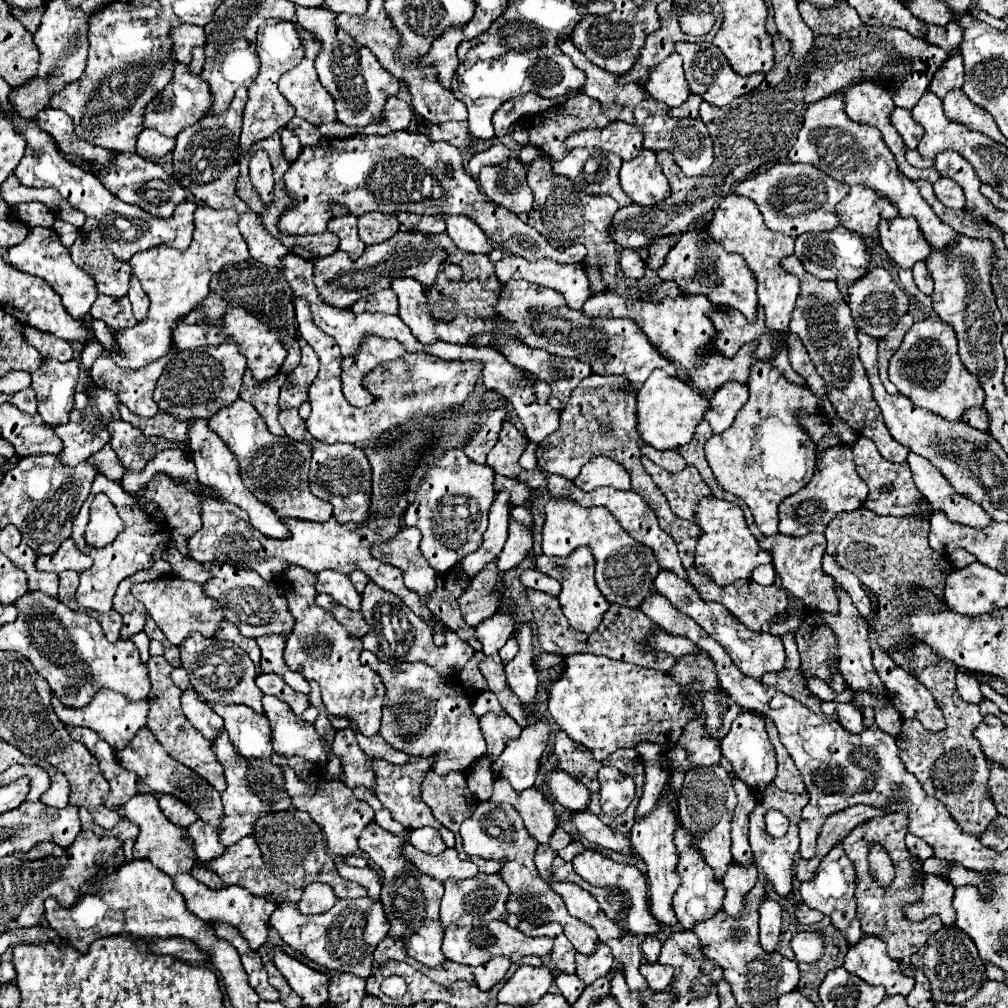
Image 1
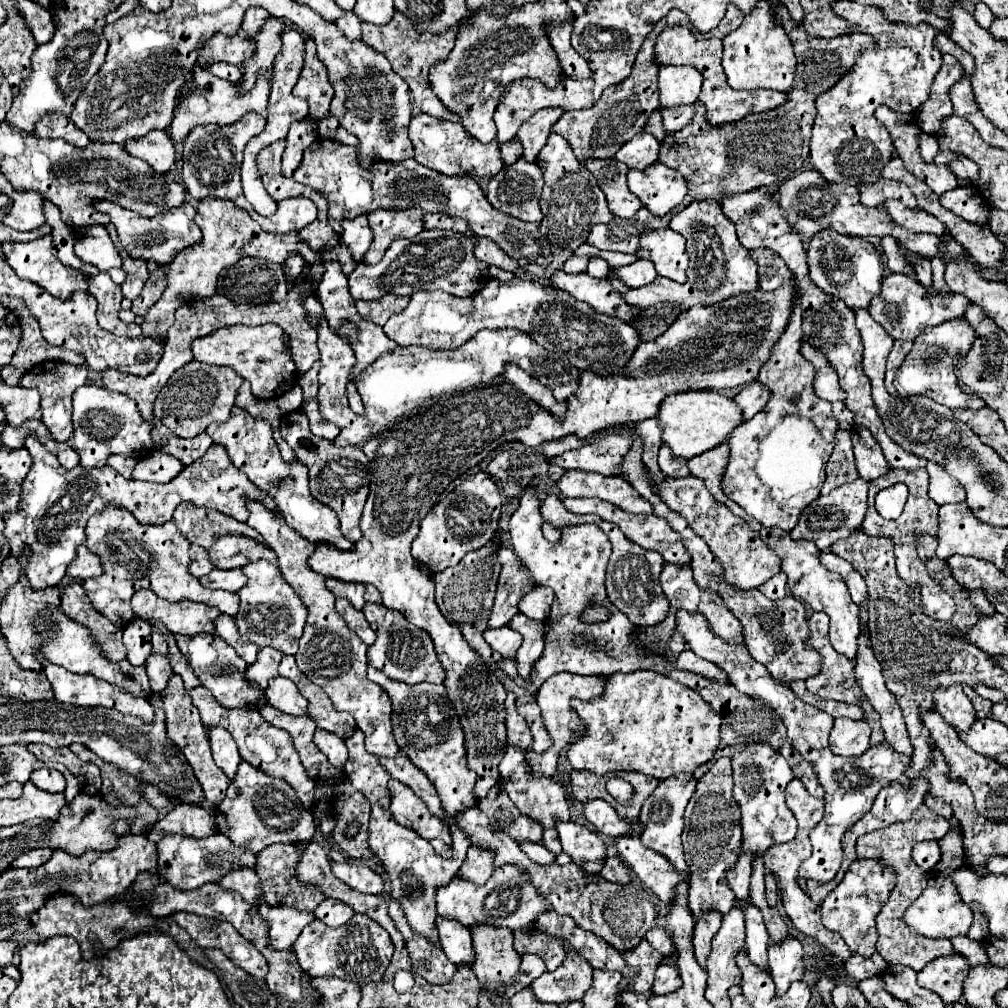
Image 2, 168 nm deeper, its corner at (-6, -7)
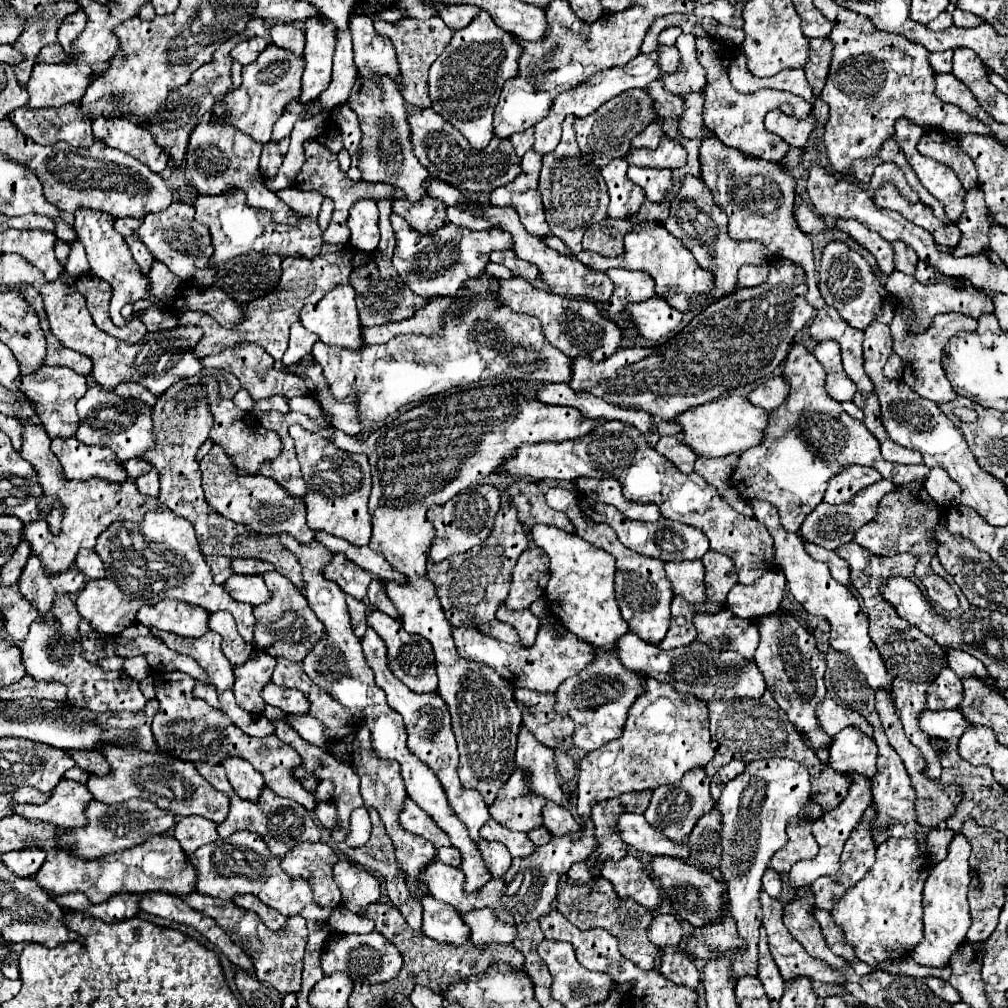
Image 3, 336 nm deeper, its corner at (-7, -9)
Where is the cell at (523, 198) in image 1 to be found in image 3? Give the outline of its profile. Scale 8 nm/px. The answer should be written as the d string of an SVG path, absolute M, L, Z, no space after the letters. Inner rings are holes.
M529 150L521 160L521 174L513 182L491 192L491 204L513 206L519 212L521 224L525 226L527 232L547 236L549 226L545 222L541 194L537 190L539 172L541 172L541 156L535 154L535 150Z

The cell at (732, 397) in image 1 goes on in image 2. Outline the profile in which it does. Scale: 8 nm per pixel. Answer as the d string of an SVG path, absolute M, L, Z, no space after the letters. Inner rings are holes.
M752 382L752 384L744 386L734 396L734 402L744 412L744 420L750 420L754 414L758 414L766 406L768 400L770 400L770 390L764 384L758 384L758 382Z

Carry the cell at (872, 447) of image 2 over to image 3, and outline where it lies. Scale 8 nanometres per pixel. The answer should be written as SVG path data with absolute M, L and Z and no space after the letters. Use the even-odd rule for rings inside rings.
M793 342L783 362L783 380L791 386L785 402L769 412L769 424L763 440L739 454L739 464L731 482L739 496L747 502L763 500L779 510L781 526L787 532L797 532L809 512L823 500L829 480L843 464L859 464L875 468L883 478L901 486L911 478L927 478L927 466L903 466L885 462L879 452L877 438L863 422L851 418L839 402L823 388L825 370L803 342Z

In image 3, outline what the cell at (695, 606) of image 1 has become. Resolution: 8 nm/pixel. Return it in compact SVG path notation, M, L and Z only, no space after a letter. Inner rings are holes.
M701 560L691 562L665 562L665 572L675 594L679 594L687 604L707 602L705 568Z

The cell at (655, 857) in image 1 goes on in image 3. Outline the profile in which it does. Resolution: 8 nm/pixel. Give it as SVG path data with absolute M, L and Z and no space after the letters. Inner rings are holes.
M695 768L695 770L689 770L679 782L659 786L653 792L649 808L643 812L645 820L651 826L655 826L657 830L661 830L669 840L673 840L675 844L681 844L689 836L689 832L693 830L695 822L707 810L711 810L713 802L711 802L711 794L709 794L709 782L711 782L711 778L701 768Z

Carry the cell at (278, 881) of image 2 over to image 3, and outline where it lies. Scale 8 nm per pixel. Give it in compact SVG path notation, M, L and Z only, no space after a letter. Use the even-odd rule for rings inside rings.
M303 842L281 858L281 868L291 878L303 876L303 880L307 880L313 890L315 902L319 902L319 906L333 908L341 902L339 888L333 880L333 864L337 860L337 852L327 844Z

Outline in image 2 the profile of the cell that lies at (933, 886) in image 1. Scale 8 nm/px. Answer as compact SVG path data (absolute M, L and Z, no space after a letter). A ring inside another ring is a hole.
M954 826L948 830L948 834L938 842L940 844L940 862L928 872L928 888L920 894L918 900L914 900L908 910L904 912L906 924L920 932L926 938L952 938L962 936L968 932L972 924L972 910L970 906L960 898L958 888L954 888L954 882L950 880L950 872L956 872L964 866L964 848L962 848L962 830L960 826Z

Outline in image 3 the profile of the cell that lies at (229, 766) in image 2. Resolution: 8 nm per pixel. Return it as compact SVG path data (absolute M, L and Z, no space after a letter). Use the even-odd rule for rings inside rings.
M231 756L231 758L225 758L221 766L225 768L227 778L237 796L247 798L247 800L259 798L259 790L263 788L265 782L263 782L263 776L247 760Z

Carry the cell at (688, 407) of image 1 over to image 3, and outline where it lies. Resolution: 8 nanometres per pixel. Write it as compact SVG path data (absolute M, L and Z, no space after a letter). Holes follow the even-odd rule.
M727 394L677 414L673 422L681 426L681 442L689 446L697 456L719 458L727 454L741 454L743 450L753 448L761 440L763 430L767 426L767 412L759 410L757 406L751 406L747 398Z

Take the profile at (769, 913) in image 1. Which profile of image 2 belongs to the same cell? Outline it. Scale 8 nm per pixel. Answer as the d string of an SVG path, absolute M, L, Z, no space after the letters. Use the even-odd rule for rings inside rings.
M790 936L790 940L784 940L778 946L770 946L768 950L768 964L770 964L770 976L778 988L778 996L790 988L792 982L798 982L804 978L806 964L802 944Z

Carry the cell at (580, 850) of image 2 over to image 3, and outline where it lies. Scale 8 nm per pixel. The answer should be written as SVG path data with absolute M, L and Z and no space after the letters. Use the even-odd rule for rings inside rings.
M547 802L543 808L543 826L553 834L553 836L567 836L567 834L581 834L583 826L571 816L569 810L555 802Z

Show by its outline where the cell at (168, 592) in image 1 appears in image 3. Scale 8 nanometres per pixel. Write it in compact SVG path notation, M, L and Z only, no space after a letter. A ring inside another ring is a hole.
M161 600L157 604L143 606L137 612L137 622L147 628L175 632L179 636L203 636L209 630L209 612L175 600Z

